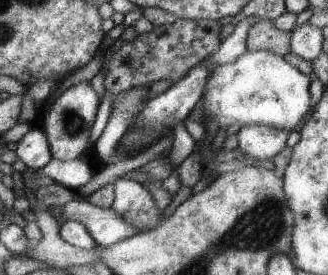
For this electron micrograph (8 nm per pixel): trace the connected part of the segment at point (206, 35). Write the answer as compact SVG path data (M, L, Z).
M177 19L170 25L155 25L152 32L143 33L135 41L125 42L122 48L117 50L113 59L108 63L109 70L105 80L107 90L113 95L124 90L129 90L137 85L151 85L157 80L171 79L173 84L179 82L196 64L209 57L219 47L222 41L219 37L222 26L217 21L193 19Z

